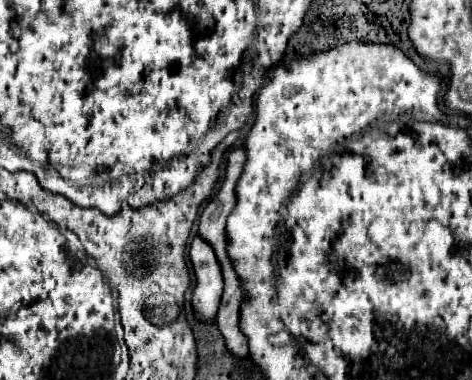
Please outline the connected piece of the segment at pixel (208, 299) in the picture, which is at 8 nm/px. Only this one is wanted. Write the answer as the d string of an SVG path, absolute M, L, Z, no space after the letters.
M201 237L193 239L189 259L193 263L195 275L195 287L191 295L195 319L201 323L211 323L215 321L215 313L219 309L219 299L223 293L223 277L219 261L215 259L213 249Z

